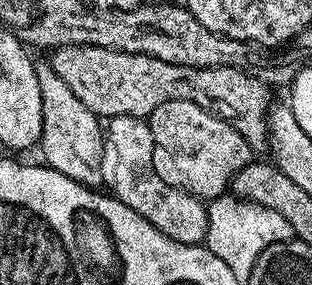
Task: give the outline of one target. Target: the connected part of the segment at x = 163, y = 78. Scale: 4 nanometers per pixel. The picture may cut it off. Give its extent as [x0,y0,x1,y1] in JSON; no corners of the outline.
[52,46,269,130]

